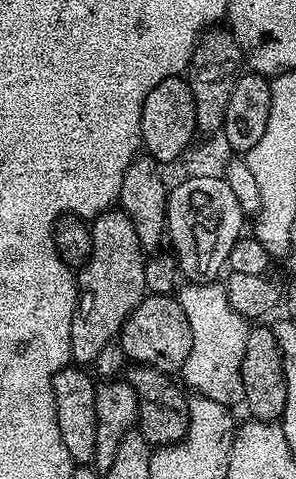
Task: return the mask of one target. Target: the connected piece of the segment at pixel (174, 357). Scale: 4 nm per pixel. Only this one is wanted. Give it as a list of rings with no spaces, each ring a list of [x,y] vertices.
[[[167,293],[145,295],[128,316],[124,328],[120,330],[118,342],[129,362],[149,365],[169,375],[179,374],[183,370],[186,359],[190,359],[192,332],[183,304],[174,298]]]

